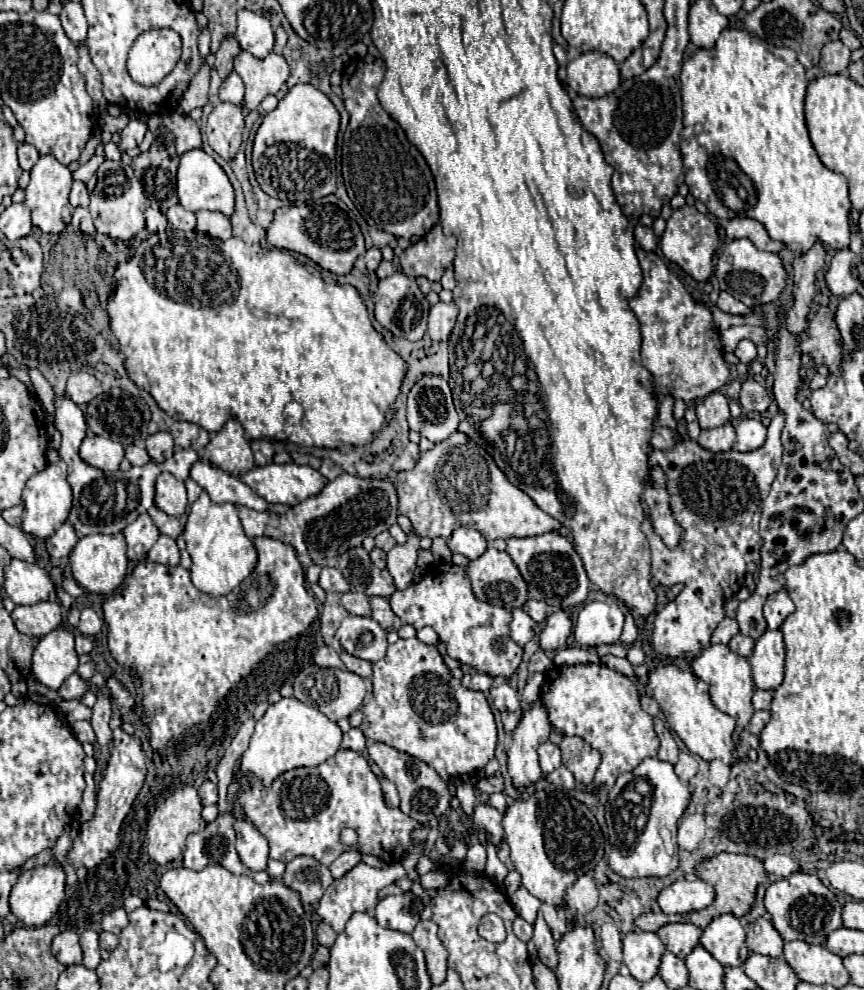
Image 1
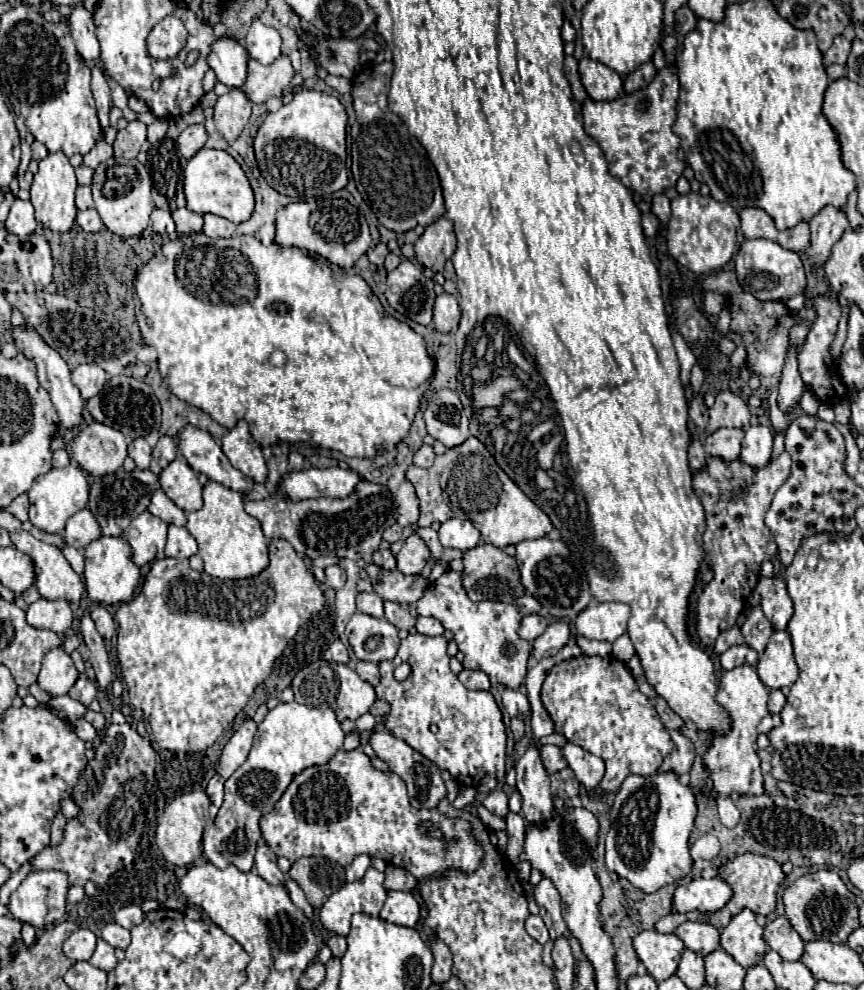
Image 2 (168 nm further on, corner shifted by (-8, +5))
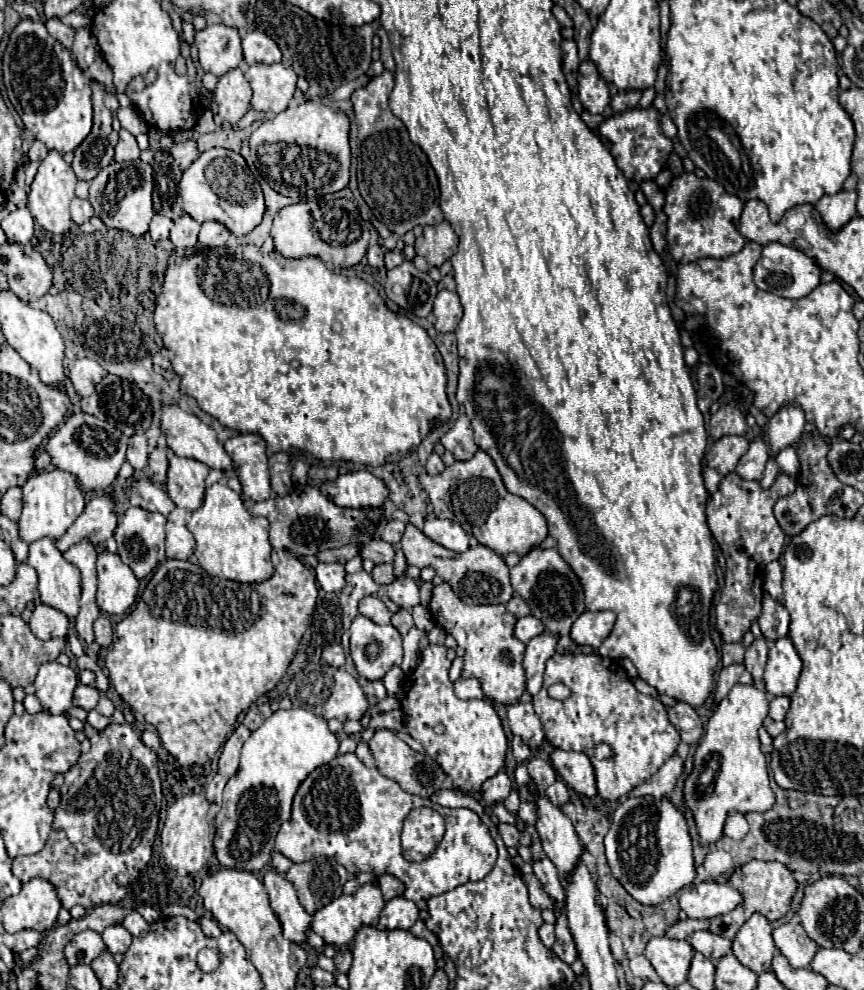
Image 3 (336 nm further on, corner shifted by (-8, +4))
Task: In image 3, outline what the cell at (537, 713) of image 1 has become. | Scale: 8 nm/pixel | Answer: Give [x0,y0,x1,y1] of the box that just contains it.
[530,784,580,878]

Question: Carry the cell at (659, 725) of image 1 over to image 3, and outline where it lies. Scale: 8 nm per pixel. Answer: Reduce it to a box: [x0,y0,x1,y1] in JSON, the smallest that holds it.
[630,754,684,798]

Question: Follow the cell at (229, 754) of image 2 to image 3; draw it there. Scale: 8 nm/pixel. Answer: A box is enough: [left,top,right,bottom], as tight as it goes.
[218,724,250,778]

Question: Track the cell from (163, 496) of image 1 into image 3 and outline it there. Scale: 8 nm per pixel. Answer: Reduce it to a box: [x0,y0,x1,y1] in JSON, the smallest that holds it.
[166,454,210,510]

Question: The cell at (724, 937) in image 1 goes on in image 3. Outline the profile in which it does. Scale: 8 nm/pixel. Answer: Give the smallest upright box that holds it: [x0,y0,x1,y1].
[732,914,776,974]

